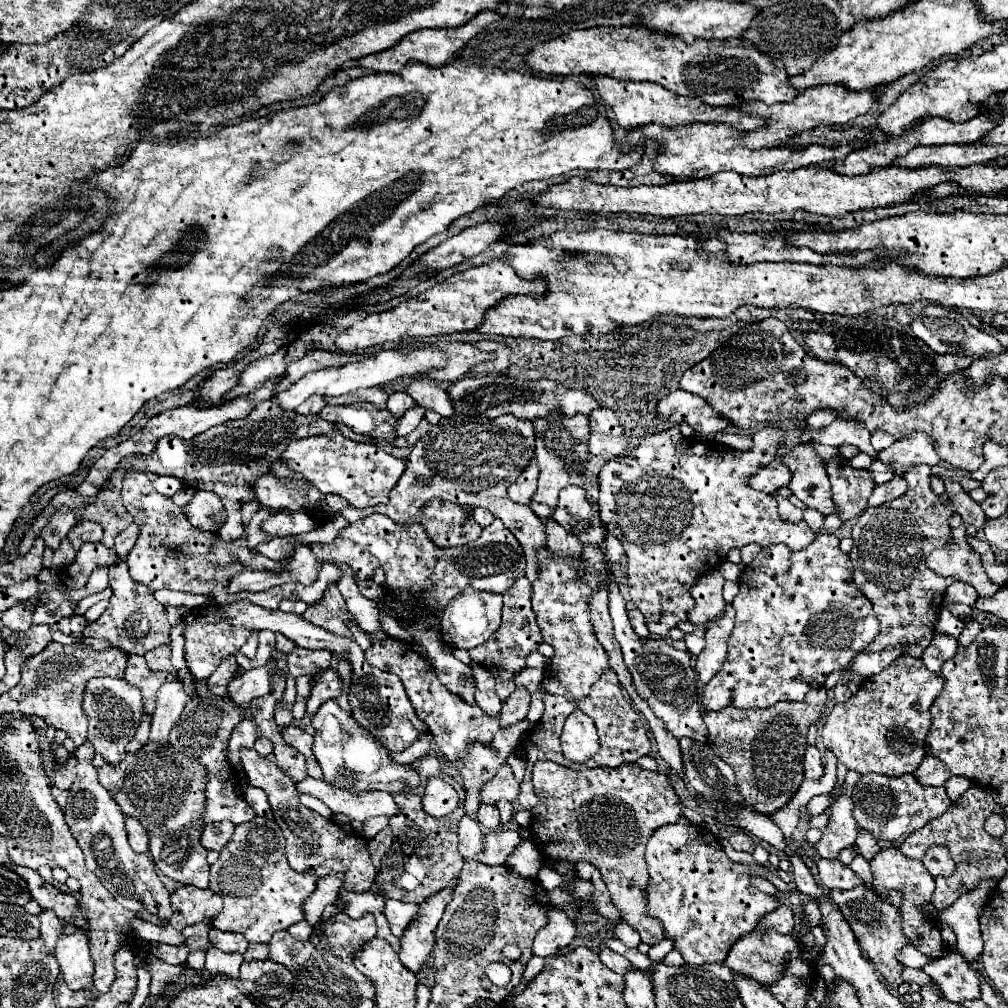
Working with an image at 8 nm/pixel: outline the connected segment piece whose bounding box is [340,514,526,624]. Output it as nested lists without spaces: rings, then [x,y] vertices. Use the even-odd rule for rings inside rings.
[[[372,514],[364,520],[354,522],[346,526],[340,536],[368,548],[380,560],[382,570],[386,572],[386,594],[402,602],[402,620],[406,624],[426,616],[440,616],[446,604],[458,596],[464,586],[502,594],[506,588],[510,588],[510,584],[514,584],[518,576],[526,574],[524,552],[514,534],[498,518],[482,530],[478,540],[454,548],[434,548],[426,532],[422,532],[420,524],[398,526],[384,514]]]

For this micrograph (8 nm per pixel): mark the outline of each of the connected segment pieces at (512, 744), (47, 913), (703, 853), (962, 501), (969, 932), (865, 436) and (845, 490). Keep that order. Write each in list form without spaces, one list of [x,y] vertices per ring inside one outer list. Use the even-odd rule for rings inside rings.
[[[522,720],[518,724],[500,729],[496,732],[490,744],[472,742],[470,750],[464,758],[456,762],[456,768],[460,770],[464,778],[466,788],[466,804],[464,810],[468,816],[474,816],[480,806],[480,784],[490,780],[494,772],[506,762],[506,758],[516,750],[526,730],[534,728],[537,723]]]
[[[44,910],[40,914],[40,936],[44,938],[48,952],[54,952],[54,944],[56,944],[60,932],[62,932],[60,920],[54,916],[52,910]]]
[[[680,818],[676,824],[666,824],[658,828],[648,844],[646,844],[646,864],[648,864],[648,884],[646,884],[646,900],[648,914],[658,918],[664,928],[664,938],[674,942],[674,950],[678,950],[686,964],[710,964],[726,960],[730,948],[744,936],[748,936],[758,924],[764,912],[772,912],[778,908],[778,898],[772,894],[764,894],[752,886],[752,878],[760,876],[756,870],[742,862],[734,862],[726,856],[720,840],[708,832],[704,826],[696,826],[686,818]]]
[[[948,480],[948,482],[946,482],[946,494],[950,496],[950,500],[952,500],[952,504],[954,504],[954,510],[962,516],[962,520],[964,520],[966,526],[974,526],[976,530],[984,528],[984,524],[986,524],[986,514],[984,514],[984,510],[980,508],[980,504],[976,504],[976,502],[968,496],[968,492],[964,492],[964,488],[962,488],[958,482]]]
[[[986,878],[976,882],[972,890],[962,894],[952,906],[938,912],[938,920],[950,926],[956,934],[956,950],[968,962],[976,962],[982,950],[982,938],[978,932],[978,912],[988,900],[990,892],[996,888],[996,878]]]
[[[834,420],[826,428],[812,428],[806,426],[812,434],[812,440],[818,444],[828,444],[828,446],[842,446],[842,444],[852,444],[860,452],[866,452],[868,456],[876,456],[876,450],[870,444],[870,432],[866,432],[866,426],[858,420]]]
[[[840,454],[830,458],[826,468],[832,482],[834,502],[840,508],[840,516],[844,520],[860,516],[868,508],[868,498],[876,486],[870,472],[852,468],[850,460]]]

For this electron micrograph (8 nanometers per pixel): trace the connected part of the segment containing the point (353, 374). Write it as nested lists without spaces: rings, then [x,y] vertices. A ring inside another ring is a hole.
[[[414,348],[408,352],[400,352],[400,350],[380,350],[376,354],[372,354],[370,358],[358,360],[358,362],[350,362],[338,368],[324,368],[324,370],[316,370],[306,374],[304,378],[300,378],[296,384],[292,384],[288,390],[280,392],[274,402],[280,404],[286,410],[294,410],[296,406],[300,406],[308,396],[318,394],[318,396],[342,396],[348,392],[356,392],[360,388],[372,388],[372,386],[382,386],[390,380],[402,378],[402,376],[424,376],[430,370],[440,370],[444,368],[448,362],[446,352],[438,350],[438,348]]]

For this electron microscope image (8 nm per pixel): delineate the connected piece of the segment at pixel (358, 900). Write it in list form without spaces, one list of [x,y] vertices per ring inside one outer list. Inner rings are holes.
[[[340,888],[342,892],[338,892],[338,898],[340,898],[340,904],[344,906],[344,914],[348,914],[350,918],[358,918],[358,916],[364,916],[366,912],[374,914],[376,916],[376,924],[378,924],[378,936],[388,940],[388,944],[398,950],[398,938],[396,936],[390,936],[390,926],[386,924],[386,916],[382,912],[384,908],[384,898],[378,896],[378,894],[372,894],[372,892],[352,892],[352,890],[346,890],[346,888]]]

